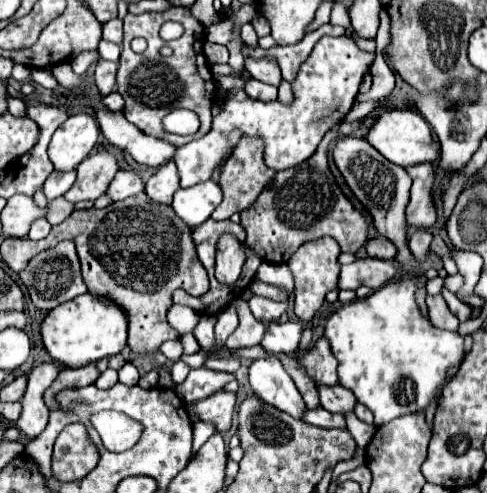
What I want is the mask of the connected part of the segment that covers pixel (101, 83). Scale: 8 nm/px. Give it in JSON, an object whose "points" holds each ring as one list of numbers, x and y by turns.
{"points":[[100,59,96,63,94,81,96,81,96,87,98,87,100,95,108,95,108,93,116,91,116,63]]}

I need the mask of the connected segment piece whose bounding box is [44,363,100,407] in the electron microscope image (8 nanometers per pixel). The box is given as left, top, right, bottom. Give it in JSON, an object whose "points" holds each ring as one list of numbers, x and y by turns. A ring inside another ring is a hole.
{"points":[[95,363,84,367,82,371,66,371,66,369,62,369,60,375,56,377,56,381,46,389,46,393,44,393,44,403,46,403,48,407,54,407,54,395,56,395,60,389,88,386,94,384,99,376,100,373]]}

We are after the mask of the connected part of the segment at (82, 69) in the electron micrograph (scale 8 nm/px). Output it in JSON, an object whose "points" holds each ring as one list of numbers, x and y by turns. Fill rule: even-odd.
{"points":[[86,51,86,53,78,55,78,57,74,59,74,63,70,63,70,65,72,65,72,71,74,71,76,75,82,75,82,73,86,73,86,69,88,69,92,63,96,63,98,59,100,59,100,53,98,53,98,51]]}

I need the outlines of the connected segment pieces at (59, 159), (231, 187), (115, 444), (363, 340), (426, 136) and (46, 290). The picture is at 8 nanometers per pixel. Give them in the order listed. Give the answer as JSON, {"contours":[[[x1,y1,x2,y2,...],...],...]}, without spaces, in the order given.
{"contours":[[[78,113,70,115,58,131,52,135,48,145,48,157,56,171,76,169,92,151,98,141,98,125,94,115]],[[242,137,238,141,238,145,234,147,230,159,222,165,220,169,220,179,218,185,222,189,222,203,214,209,212,219,222,221,222,219,230,219,234,213,242,213,244,209,252,207,258,199,258,195,262,193,262,189,274,179,276,171,266,167,264,163,264,141,260,137]],[[100,411,92,415,92,425,98,429,102,443,110,451,126,451,142,437,142,423,116,411]],[[402,277,400,281,390,281,378,291,370,293,366,299,356,299,342,305,326,321,324,337,330,343,330,349,338,361,338,383,350,389,356,399,374,413,374,425,380,427,390,419,396,419,406,413,416,413,428,407,436,387,446,379,450,365,458,365,464,359,464,339,458,333,434,329,418,311,414,301,416,277]],[[386,111,382,117,372,125,372,129,366,135,368,143,376,147,390,163,396,163,400,167,418,165,418,163,436,163,440,159,440,143,434,141,432,131,428,123,422,119,422,115,412,111]],[[62,241,56,247,52,247,48,251,42,251,40,255,36,255,30,261,28,269,24,269,20,273,20,279,26,285,32,303,38,309,42,309,42,311,50,311,56,305,66,303,70,299,86,293,86,287,84,287,84,281,82,281,82,275,80,275,80,263,78,263,76,247,74,247,72,241]]]}

